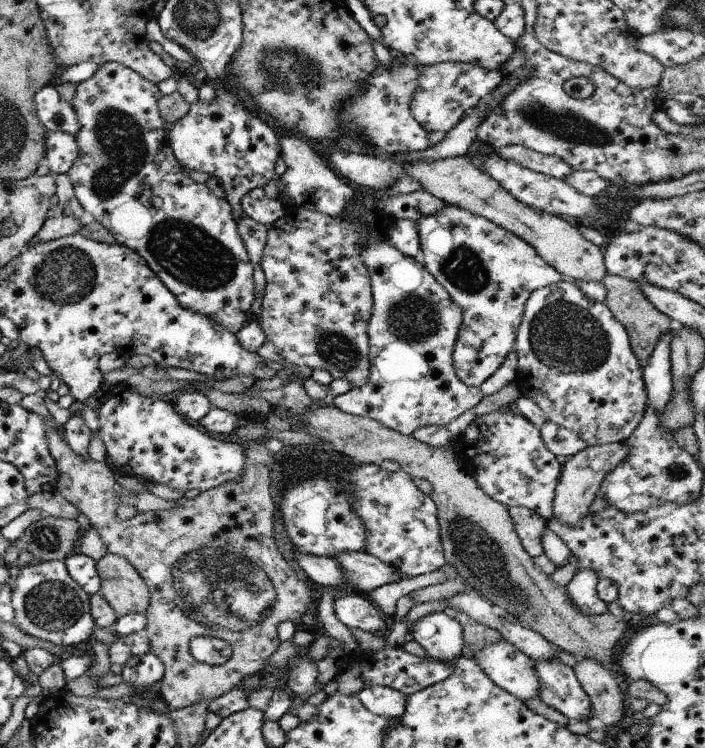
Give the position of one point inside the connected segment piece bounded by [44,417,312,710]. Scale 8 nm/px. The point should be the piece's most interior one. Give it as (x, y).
(212, 567)

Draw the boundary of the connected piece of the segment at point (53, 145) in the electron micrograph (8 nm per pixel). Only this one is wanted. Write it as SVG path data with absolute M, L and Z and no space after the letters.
M47 131L44 142L44 159L48 160L51 173L64 174L78 159L78 146L75 136L66 132Z

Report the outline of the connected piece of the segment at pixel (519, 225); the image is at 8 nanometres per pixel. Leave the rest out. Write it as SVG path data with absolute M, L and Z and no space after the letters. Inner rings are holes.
M468 155L439 160L416 160L410 164L406 160L404 168L406 168L406 176L417 180L422 190L428 194L432 194L445 204L455 205L473 214L484 216L490 222L528 242L543 260L546 260L556 272L562 274L564 280L602 282L606 276L602 250L582 236L579 227L572 226L559 216L519 202Z

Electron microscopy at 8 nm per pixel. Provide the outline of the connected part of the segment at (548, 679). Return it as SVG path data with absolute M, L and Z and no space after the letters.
M558 660L534 661L540 699L568 719L584 721L591 714L591 701L578 683L574 668Z

